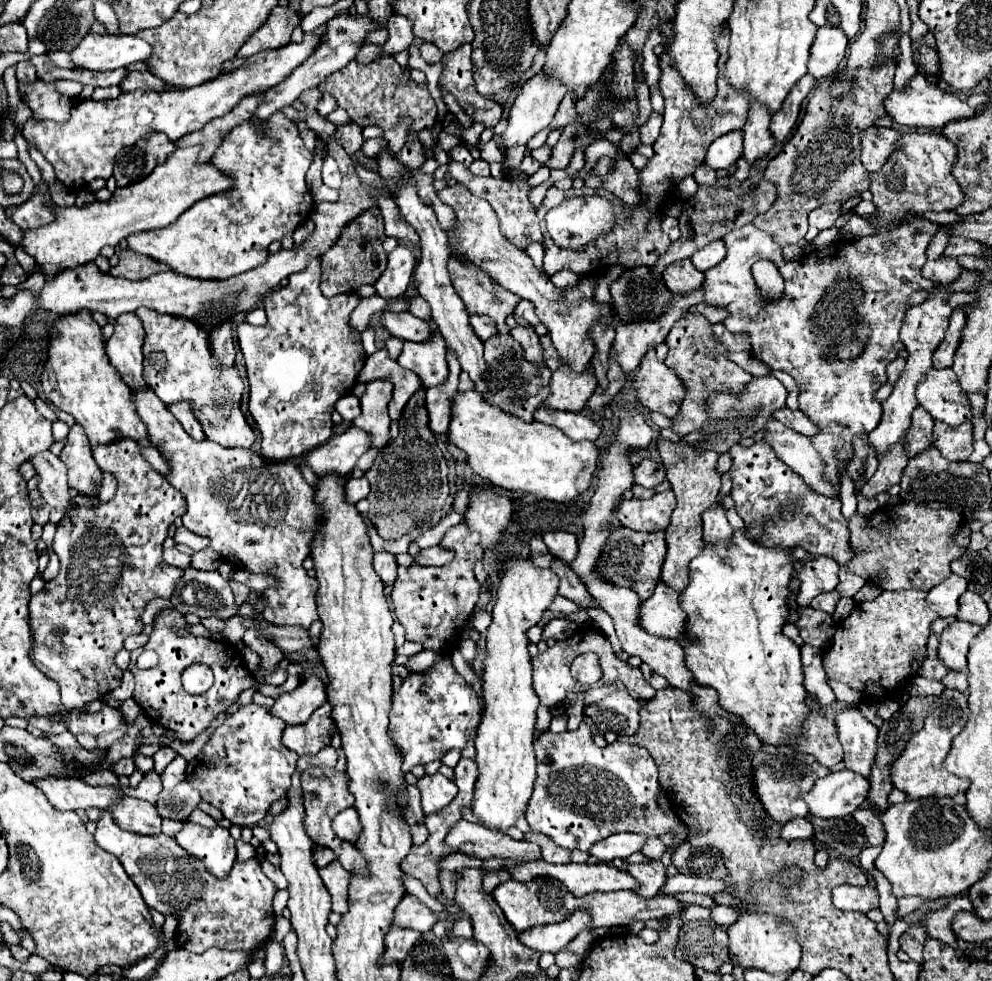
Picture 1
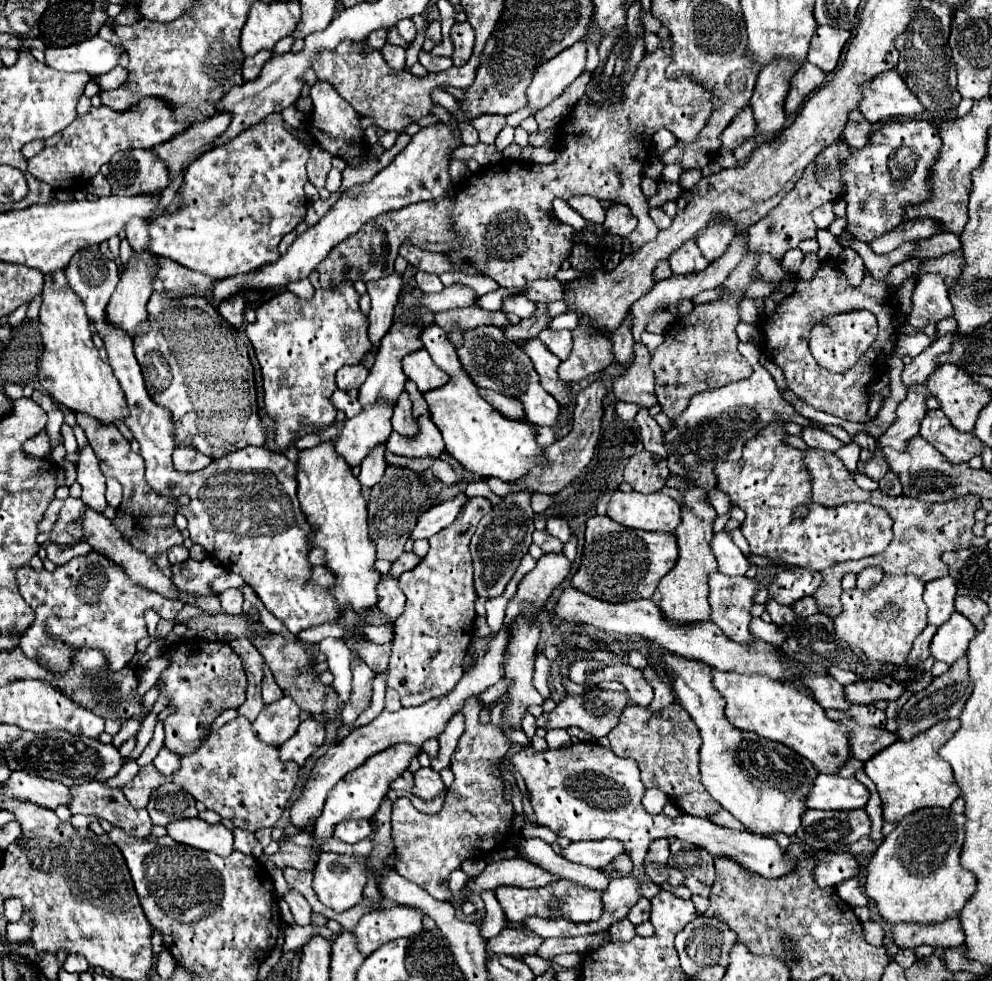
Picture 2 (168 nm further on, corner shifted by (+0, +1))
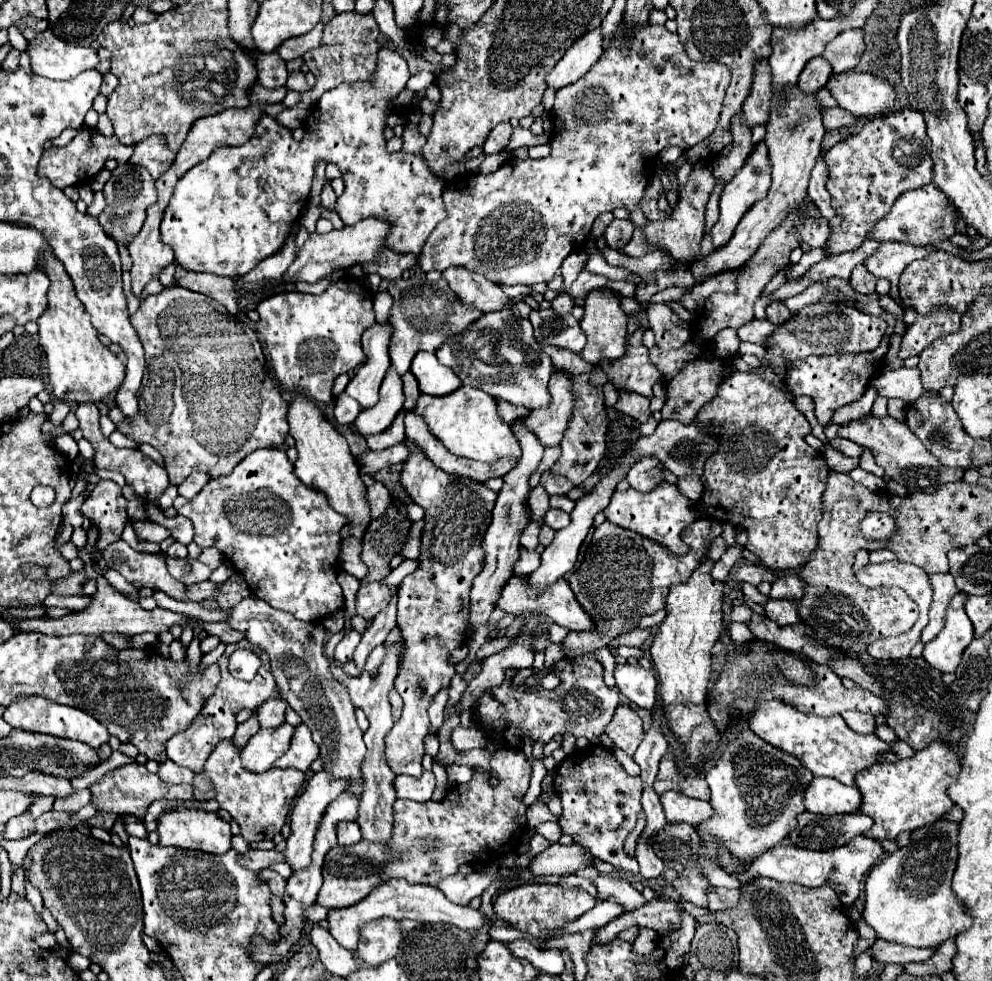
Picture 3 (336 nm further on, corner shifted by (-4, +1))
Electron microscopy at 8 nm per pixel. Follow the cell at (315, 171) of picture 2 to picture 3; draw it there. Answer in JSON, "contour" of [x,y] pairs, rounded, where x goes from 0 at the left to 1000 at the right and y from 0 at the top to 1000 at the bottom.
{"contour":[[[327,182],[327,191],[325,191],[325,209],[327,209],[327,211],[331,211],[331,213],[335,213],[335,211],[337,211],[337,207],[339,207],[339,197],[335,195],[333,185],[331,185],[331,182]]]}

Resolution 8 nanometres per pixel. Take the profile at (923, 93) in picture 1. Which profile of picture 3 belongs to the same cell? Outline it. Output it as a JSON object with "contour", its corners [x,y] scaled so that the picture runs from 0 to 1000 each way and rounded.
{"contour":[[[847,74],[835,83],[835,93],[847,109],[863,119],[885,119],[897,115],[905,105],[905,93],[893,78],[879,74]]]}

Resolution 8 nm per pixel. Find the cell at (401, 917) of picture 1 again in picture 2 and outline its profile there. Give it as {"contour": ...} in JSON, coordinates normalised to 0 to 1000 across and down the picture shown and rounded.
{"contour":[[[395,925],[369,931],[357,947],[361,969],[373,976],[381,965],[403,955],[415,955],[425,947],[425,933],[411,925]]]}

